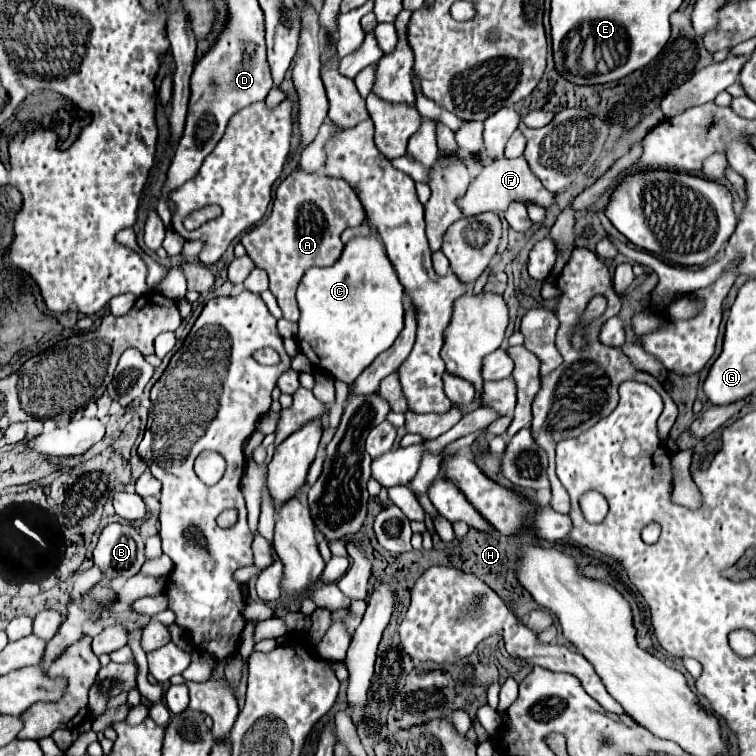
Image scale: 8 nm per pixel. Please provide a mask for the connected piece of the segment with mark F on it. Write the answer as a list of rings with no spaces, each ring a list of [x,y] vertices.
[[[501,157],[499,161],[485,165],[483,171],[471,181],[467,193],[463,199],[459,199],[459,207],[463,209],[463,213],[469,215],[477,215],[477,213],[485,213],[485,211],[495,211],[495,213],[503,213],[507,211],[511,201],[523,201],[523,203],[537,203],[541,207],[549,207],[553,203],[553,193],[549,193],[541,181],[531,173],[525,157],[517,157],[517,159],[505,159]]]

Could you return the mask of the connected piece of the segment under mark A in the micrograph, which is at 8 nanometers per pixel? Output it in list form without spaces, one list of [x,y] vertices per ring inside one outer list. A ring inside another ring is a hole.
[[[293,171],[275,191],[271,215],[241,237],[247,255],[257,267],[269,275],[269,289],[277,297],[277,303],[287,321],[299,319],[299,307],[295,299],[297,285],[307,269],[333,265],[343,251],[341,233],[347,227],[357,227],[365,221],[365,211],[351,187],[343,179],[329,179],[319,173]]]

